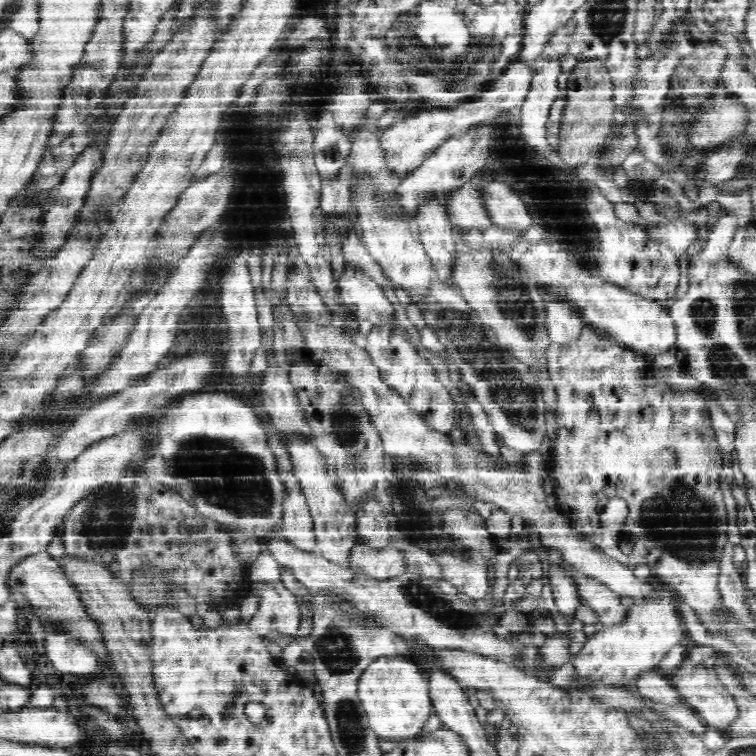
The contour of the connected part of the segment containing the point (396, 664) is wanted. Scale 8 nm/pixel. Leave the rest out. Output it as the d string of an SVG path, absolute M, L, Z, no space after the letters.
M380 657L362 673L358 698L370 728L378 737L398 741L422 733L434 708L429 696L428 678L420 668L406 658Z

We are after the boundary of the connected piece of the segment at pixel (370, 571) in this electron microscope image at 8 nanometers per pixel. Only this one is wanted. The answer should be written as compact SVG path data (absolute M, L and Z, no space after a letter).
M357 544L352 550L352 558L348 566L355 573L374 579L374 581L390 581L406 572L400 553L392 546L382 550L372 550Z

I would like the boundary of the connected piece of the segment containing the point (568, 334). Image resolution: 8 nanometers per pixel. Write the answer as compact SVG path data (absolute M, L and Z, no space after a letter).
M550 300L550 336L556 344L570 344L582 336L584 322L570 304Z

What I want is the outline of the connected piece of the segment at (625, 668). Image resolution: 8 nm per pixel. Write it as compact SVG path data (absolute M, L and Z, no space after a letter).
M671 591L663 592L661 598L656 601L640 602L630 610L628 621L622 626L604 627L585 642L584 647L573 657L573 673L564 689L566 692L590 697L590 694L594 693L594 686L634 686L644 674L656 670L662 660L662 654L666 654L672 646L681 644L685 634L686 630Z

